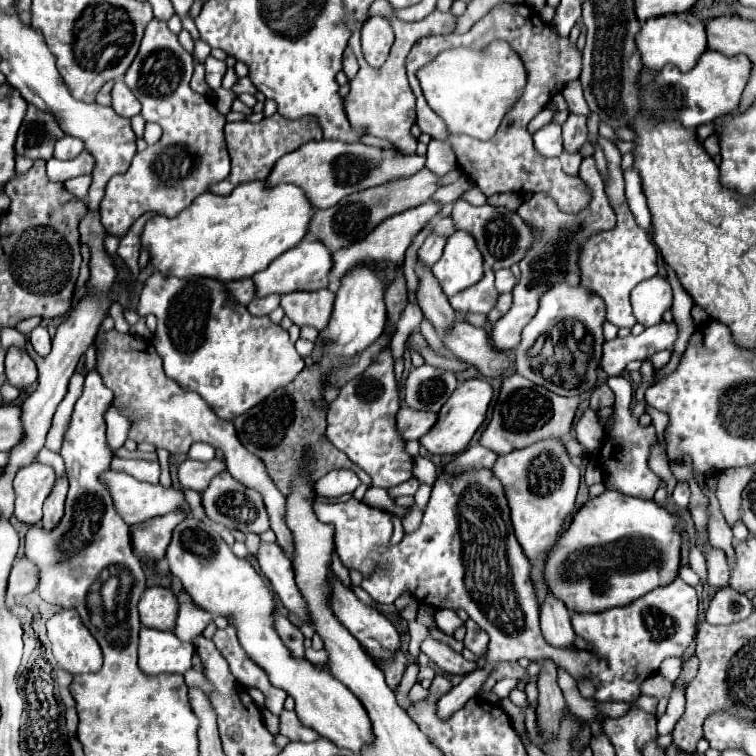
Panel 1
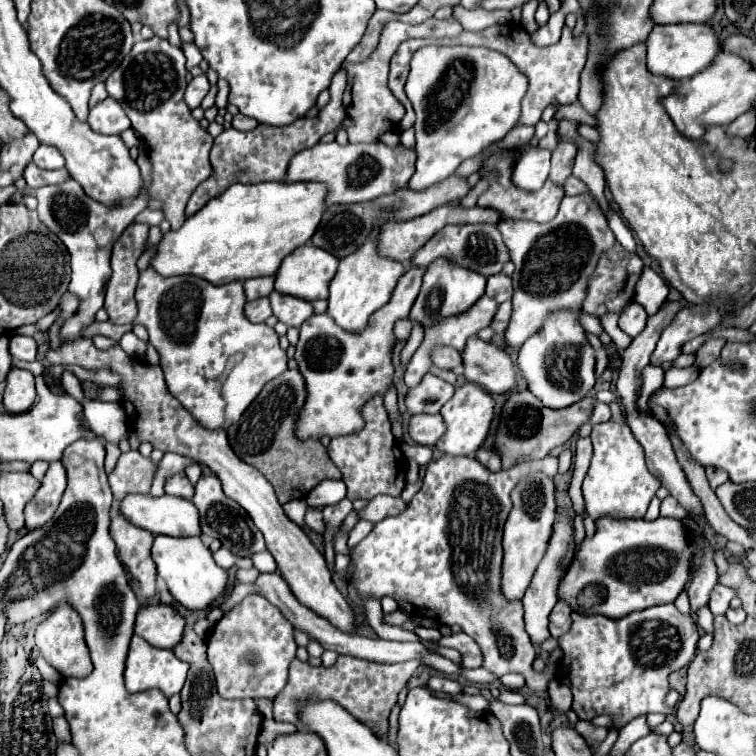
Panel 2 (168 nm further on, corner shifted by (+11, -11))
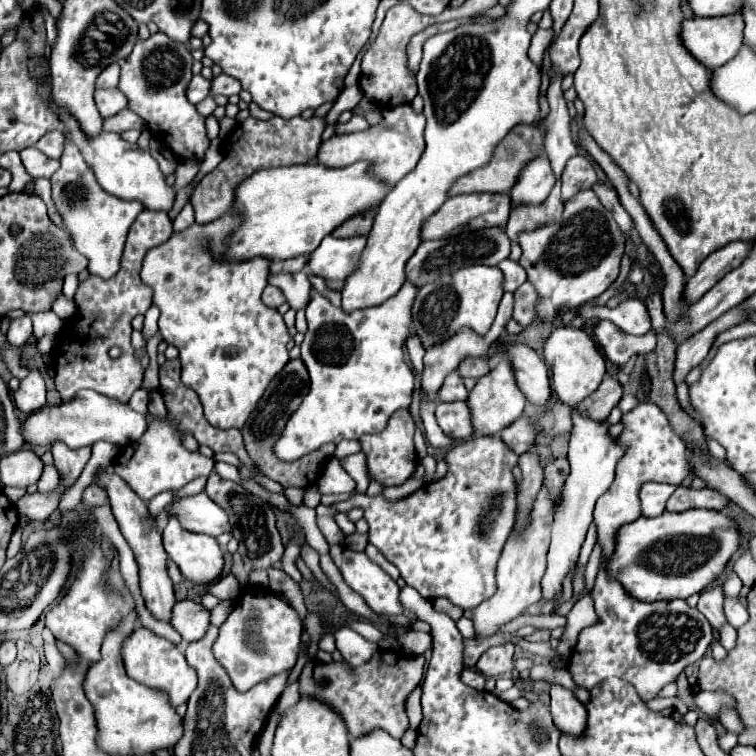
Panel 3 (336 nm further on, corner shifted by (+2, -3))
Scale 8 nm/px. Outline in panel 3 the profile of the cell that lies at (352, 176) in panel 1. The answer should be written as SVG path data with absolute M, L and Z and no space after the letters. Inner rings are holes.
M411 105L393 107L389 111L383 111L383 123L369 127L361 133L349 133L349 135L333 135L331 139L323 141L317 151L317 163L325 167L347 167L357 161L369 163L369 175L377 181L385 183L387 189L393 189L399 179L403 179L409 171L415 169L423 149L423 129L425 129L425 117L415 113Z

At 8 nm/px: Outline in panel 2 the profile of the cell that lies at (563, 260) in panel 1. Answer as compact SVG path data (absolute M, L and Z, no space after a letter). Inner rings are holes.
M566 195L560 203L558 215L548 223L500 221L498 229L508 247L510 261L516 267L512 273L514 311L506 331L506 343L510 347L520 347L530 335L540 331L544 319L552 315L552 311L580 311L588 279L592 277L600 255L616 245L616 239L596 199L590 195Z

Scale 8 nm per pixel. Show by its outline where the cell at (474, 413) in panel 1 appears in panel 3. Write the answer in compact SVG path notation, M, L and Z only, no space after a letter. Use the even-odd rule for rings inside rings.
M501 361L487 375L477 379L477 385L469 391L467 407L469 407L469 413L471 413L473 435L493 435L493 437L497 437L501 433L501 429L509 427L517 417L521 417L525 401L527 401L525 395L515 385L511 365L507 369L507 361Z

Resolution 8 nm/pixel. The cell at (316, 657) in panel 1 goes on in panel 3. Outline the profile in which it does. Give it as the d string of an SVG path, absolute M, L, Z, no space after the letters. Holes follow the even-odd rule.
M349 627L339 629L335 633L335 639L337 639L337 649L341 651L343 659L347 663L353 663L353 667L357 667L357 663L369 659L369 655L373 655L373 649L379 649L377 643L363 639L359 633L355 633Z

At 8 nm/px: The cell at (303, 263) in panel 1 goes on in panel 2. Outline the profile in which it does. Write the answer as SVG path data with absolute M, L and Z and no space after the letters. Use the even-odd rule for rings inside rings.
M306 243L288 255L276 273L276 291L306 301L328 299L328 285L336 275L340 259L332 253Z

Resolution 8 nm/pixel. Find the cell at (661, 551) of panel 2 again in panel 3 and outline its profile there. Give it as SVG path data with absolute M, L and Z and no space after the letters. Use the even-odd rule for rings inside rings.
M687 509L681 513L665 511L655 519L639 517L637 521L619 527L619 531L615 533L615 549L607 559L607 575L611 579L617 579L623 585L623 589L637 601L649 603L661 599L687 599L689 595L699 593L709 583L713 583L737 549L739 531L735 523L723 513L709 509Z

